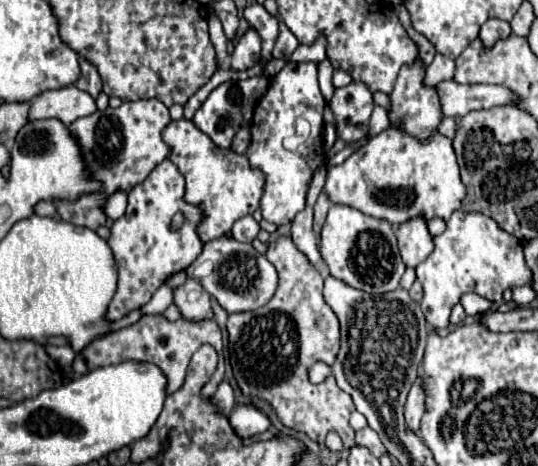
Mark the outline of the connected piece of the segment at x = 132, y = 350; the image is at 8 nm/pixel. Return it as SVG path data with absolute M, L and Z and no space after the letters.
M143 315L137 323L133 323L129 327L123 327L119 331L107 333L107 335L91 341L91 345L87 345L87 349L81 351L81 357L85 359L89 369L97 369L97 367L105 367L105 365L117 365L117 363L123 363L123 361L147 361L147 363L153 363L167 377L167 393L171 395L183 385L191 355L203 343L209 343L211 347L215 347L215 351L219 355L219 363L217 363L215 373L211 375L210 381L201 390L201 396L209 398L217 390L217 385L223 381L223 371L225 371L223 341L221 341L221 331L219 331L215 319L187 321L185 317L181 317L177 321L169 321L163 315Z

